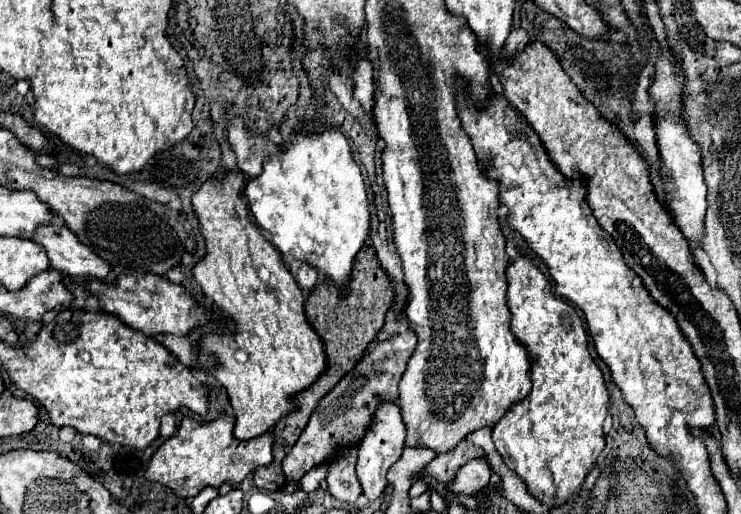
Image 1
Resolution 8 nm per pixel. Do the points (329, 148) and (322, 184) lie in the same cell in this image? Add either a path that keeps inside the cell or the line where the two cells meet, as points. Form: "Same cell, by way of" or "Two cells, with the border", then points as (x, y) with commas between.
Same cell, by way of (325, 183)

